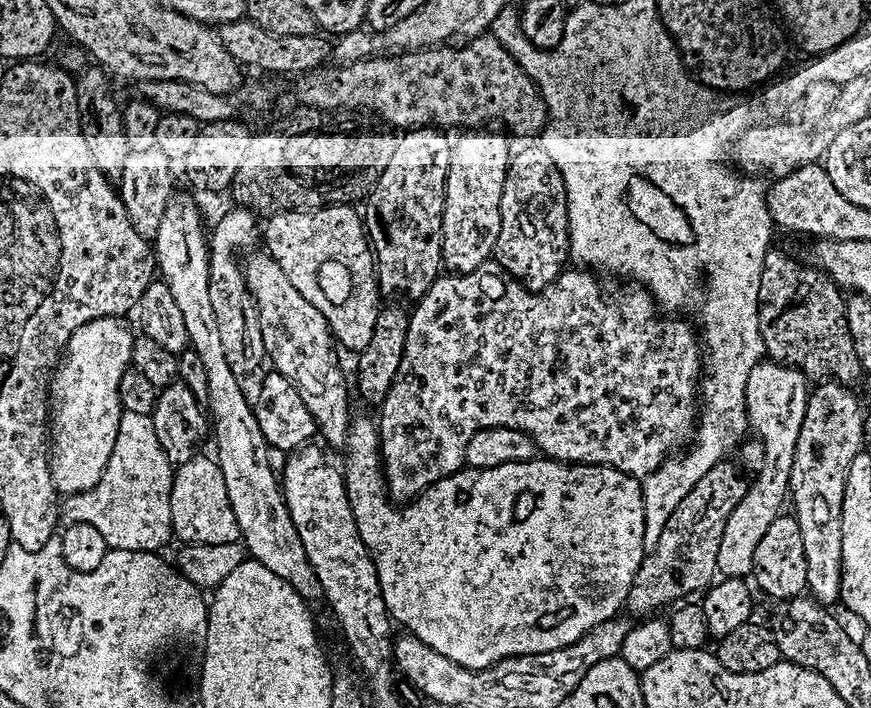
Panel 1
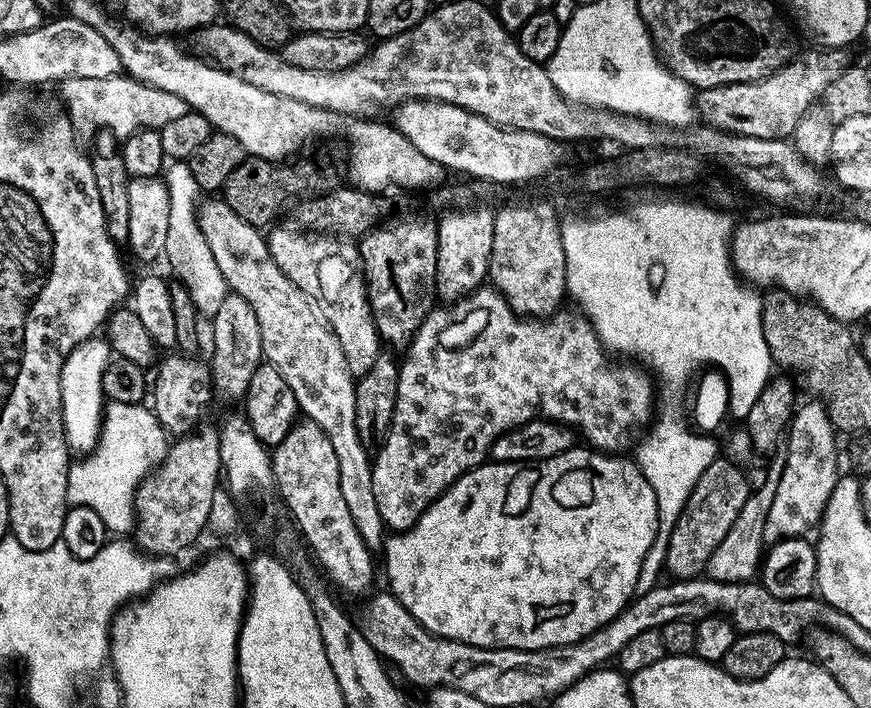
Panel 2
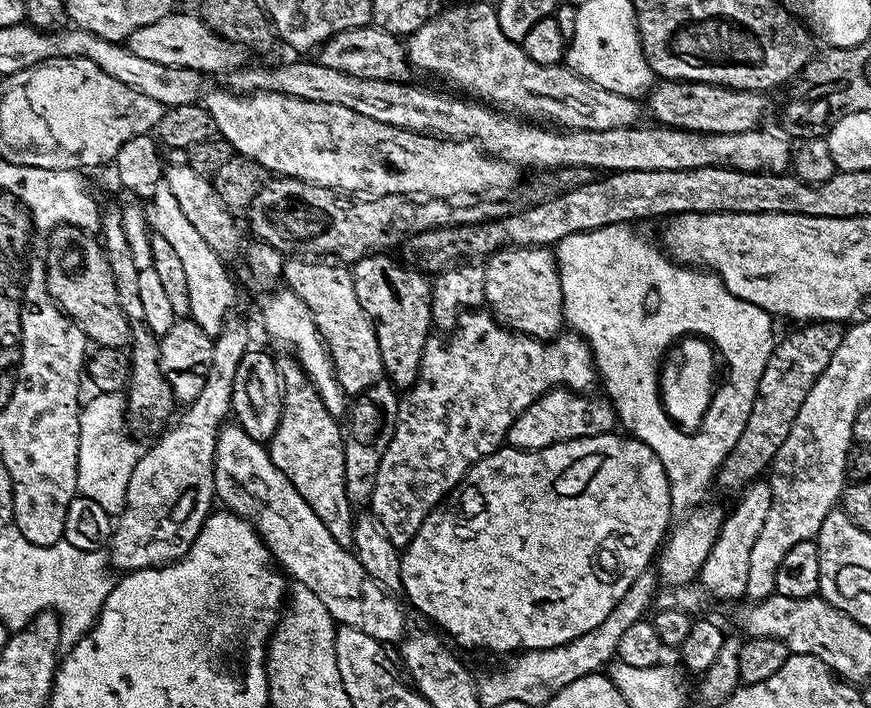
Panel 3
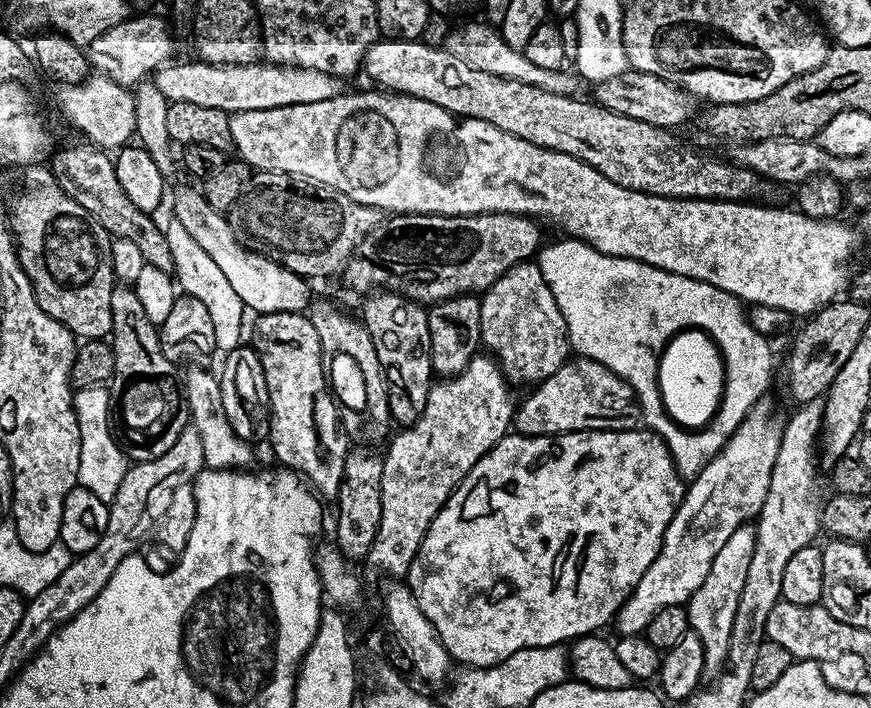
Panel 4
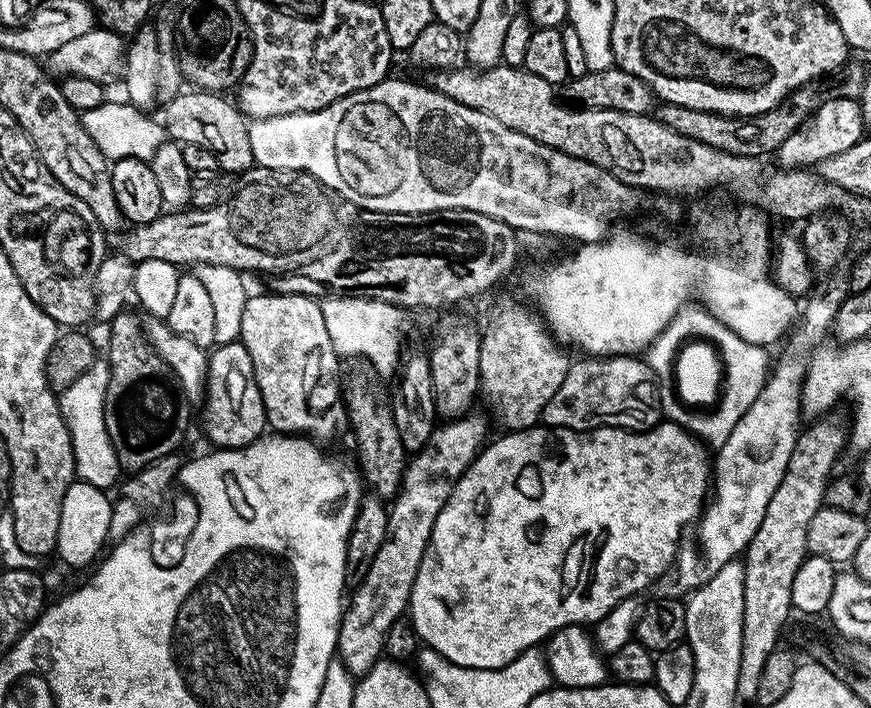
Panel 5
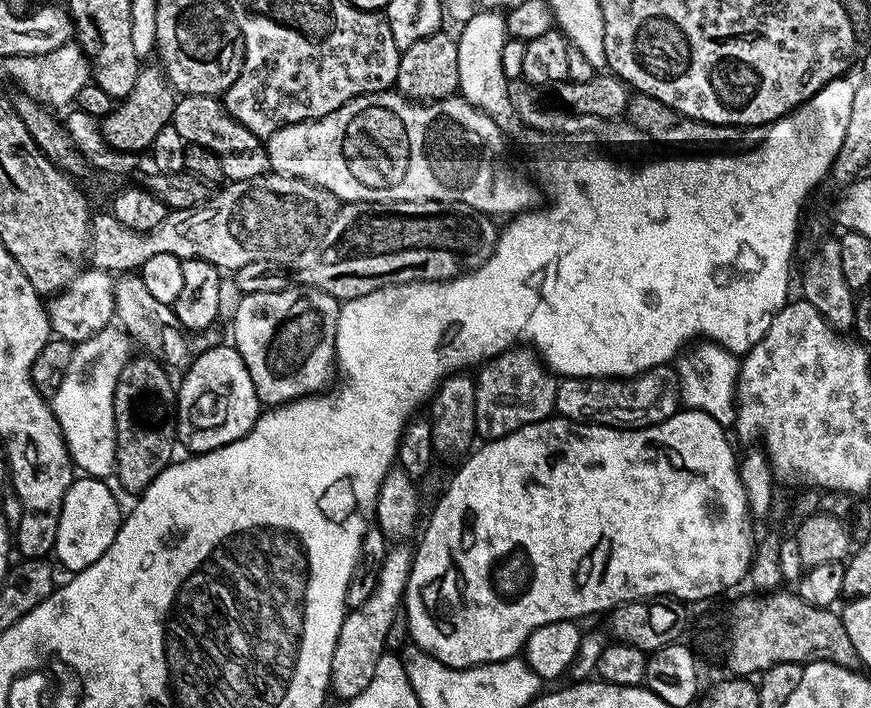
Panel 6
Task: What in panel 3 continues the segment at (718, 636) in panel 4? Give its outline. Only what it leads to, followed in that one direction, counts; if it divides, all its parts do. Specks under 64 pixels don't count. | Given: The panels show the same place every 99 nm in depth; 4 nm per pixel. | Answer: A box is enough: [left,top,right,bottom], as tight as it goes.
[698,479,770,600]

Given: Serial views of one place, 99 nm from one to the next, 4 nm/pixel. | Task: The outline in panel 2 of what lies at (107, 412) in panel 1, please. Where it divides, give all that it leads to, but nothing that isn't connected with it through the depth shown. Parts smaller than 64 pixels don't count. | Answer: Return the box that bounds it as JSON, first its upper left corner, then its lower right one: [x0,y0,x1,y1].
[60,339,110,454]

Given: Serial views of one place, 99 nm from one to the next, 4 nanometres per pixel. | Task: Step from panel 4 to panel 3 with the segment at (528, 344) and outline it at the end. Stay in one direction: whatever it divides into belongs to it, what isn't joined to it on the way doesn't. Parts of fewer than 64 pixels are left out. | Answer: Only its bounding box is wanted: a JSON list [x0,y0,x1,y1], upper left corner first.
[483,248,566,340]

